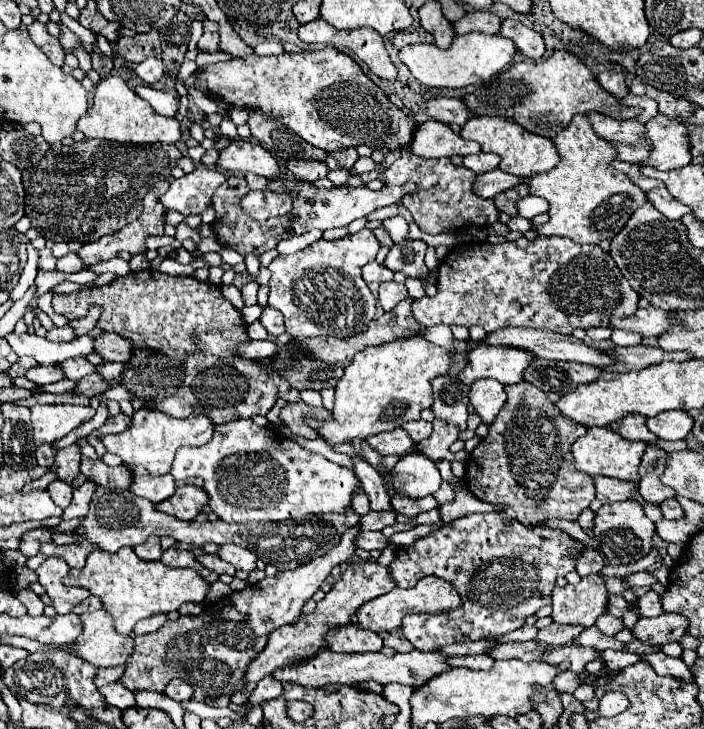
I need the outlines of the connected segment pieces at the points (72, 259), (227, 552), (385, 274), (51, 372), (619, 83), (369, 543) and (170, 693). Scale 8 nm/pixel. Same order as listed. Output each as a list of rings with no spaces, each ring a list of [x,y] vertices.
[[[70,252],[70,254],[62,256],[62,258],[58,260],[58,264],[56,264],[56,270],[66,272],[66,274],[70,274],[70,272],[80,272],[82,268],[84,268],[84,262],[80,260],[80,256],[78,256],[76,252]]]
[[[224,544],[224,546],[218,548],[216,554],[218,554],[224,562],[232,564],[232,566],[238,568],[238,570],[250,572],[250,570],[256,568],[256,554],[250,552],[250,550],[246,550],[246,548],[242,548],[242,546],[236,546],[236,544]]]
[[[370,262],[370,264],[366,264],[364,268],[362,268],[362,278],[370,284],[370,282],[388,282],[388,280],[392,280],[394,278],[394,274],[386,268],[386,266],[382,266],[382,264],[378,264],[378,262]]]
[[[36,366],[36,368],[30,368],[24,376],[26,376],[30,382],[40,384],[40,386],[44,386],[44,384],[50,384],[50,382],[56,382],[56,380],[62,380],[62,378],[64,378],[64,374],[58,370],[58,366],[56,366],[56,368]]]
[[[602,72],[602,74],[596,76],[596,80],[598,80],[598,84],[602,88],[606,88],[606,92],[610,92],[612,96],[616,96],[620,100],[628,94],[628,86],[624,82],[624,74],[622,72],[618,72],[618,74],[606,74],[606,72]]]
[[[360,532],[360,536],[356,536],[356,548],[360,550],[384,550],[386,546],[392,546],[392,542],[386,540],[382,532]]]
[[[172,680],[172,684],[166,686],[164,694],[176,702],[186,702],[192,698],[194,694],[194,688],[186,682],[186,680]]]

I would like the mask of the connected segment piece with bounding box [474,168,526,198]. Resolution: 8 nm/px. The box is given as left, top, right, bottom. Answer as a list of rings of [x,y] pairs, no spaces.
[[[496,168],[496,170],[488,172],[488,174],[480,174],[474,180],[474,192],[480,198],[494,198],[498,192],[508,190],[508,188],[512,188],[516,184],[522,184],[522,182],[526,182],[526,180],[524,178],[514,178],[514,176],[506,174],[506,172],[502,172],[500,168]]]

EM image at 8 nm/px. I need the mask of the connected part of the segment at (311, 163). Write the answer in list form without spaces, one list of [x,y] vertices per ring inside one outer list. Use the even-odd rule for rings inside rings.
[[[292,160],[286,164],[286,170],[292,172],[298,180],[306,182],[314,182],[328,174],[326,162],[316,162],[316,160]]]

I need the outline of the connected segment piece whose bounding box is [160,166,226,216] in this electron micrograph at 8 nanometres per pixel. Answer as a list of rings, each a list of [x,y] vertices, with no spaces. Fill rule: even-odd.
[[[206,166],[196,168],[194,172],[174,180],[160,202],[168,210],[176,210],[184,216],[202,214],[208,208],[214,190],[224,180],[226,176],[216,168],[206,168]]]

